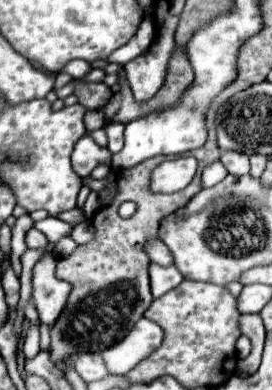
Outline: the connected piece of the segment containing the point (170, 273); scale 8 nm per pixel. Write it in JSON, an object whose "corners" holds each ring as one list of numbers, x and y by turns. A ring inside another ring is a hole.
{"corners":[[156,263,150,265,150,285,152,285,154,297,162,297,170,289,178,287,180,281,182,281,182,275,178,273,178,269,162,267,162,265,156,265]]}

